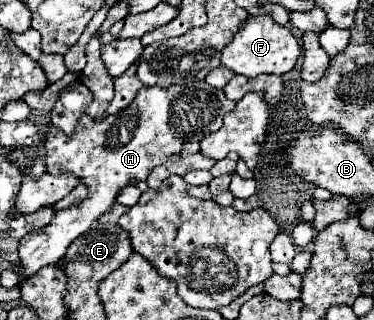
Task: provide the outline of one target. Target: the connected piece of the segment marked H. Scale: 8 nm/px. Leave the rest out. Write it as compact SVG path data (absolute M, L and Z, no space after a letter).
M193 82L185 86L171 86L167 90L153 86L141 88L137 98L121 112L107 116L103 122L95 122L83 114L77 122L73 136L65 136L59 128L49 126L45 134L47 172L71 172L81 178L89 188L85 202L67 210L55 212L53 220L39 232L31 232L21 238L19 258L23 272L21 280L37 274L43 266L59 262L65 256L69 244L117 202L117 194L129 186L147 180L155 166L169 160L177 160L179 152L189 138L203 140L207 134L217 132L223 124L223 116L235 108L235 102L225 96L223 90L209 86L207 82Z

